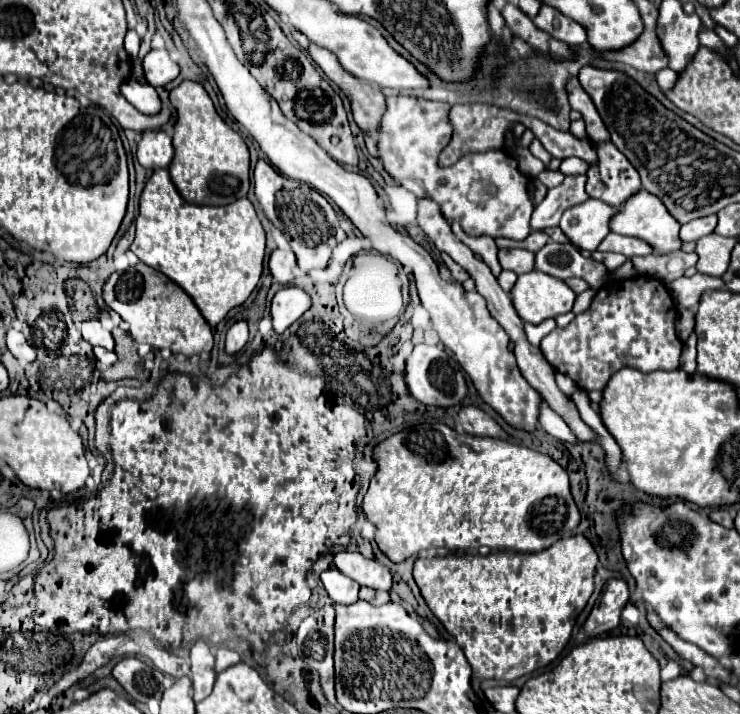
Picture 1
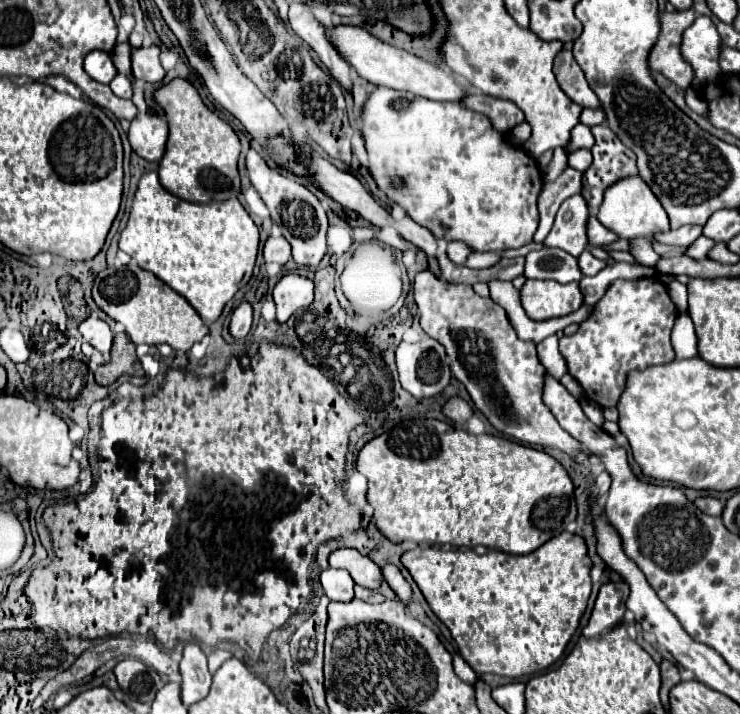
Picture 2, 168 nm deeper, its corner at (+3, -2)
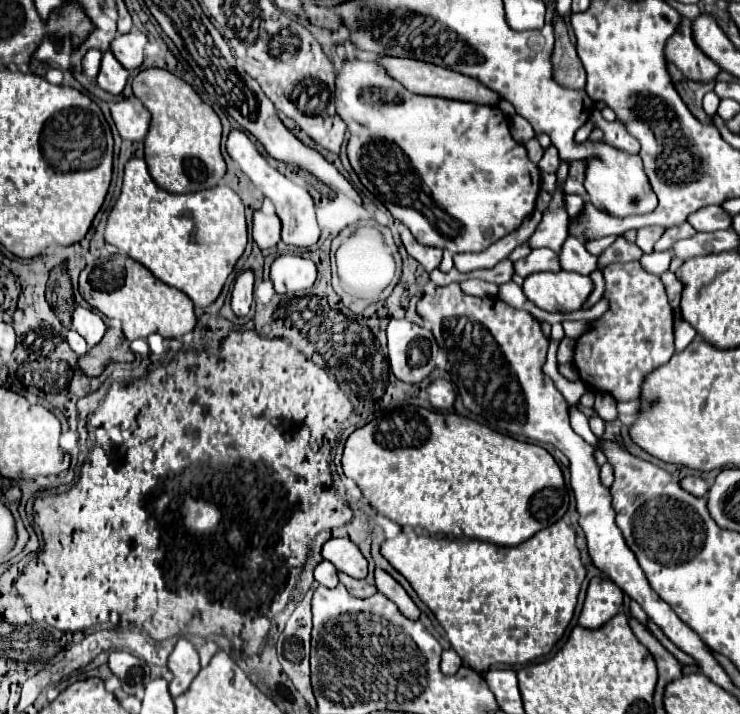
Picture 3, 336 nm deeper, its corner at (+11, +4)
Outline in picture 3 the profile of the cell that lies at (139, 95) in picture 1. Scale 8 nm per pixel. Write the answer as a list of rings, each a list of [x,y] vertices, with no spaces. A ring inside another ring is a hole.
[[[107,50],[103,54],[101,70],[99,70],[99,76],[97,76],[99,88],[107,90],[109,94],[121,94],[125,84],[127,84],[127,78],[129,78],[129,72],[119,64],[119,60],[113,56],[113,52]]]

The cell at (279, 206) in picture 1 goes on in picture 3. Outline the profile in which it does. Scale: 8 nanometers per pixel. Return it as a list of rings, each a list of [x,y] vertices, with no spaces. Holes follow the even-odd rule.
[[[239,128],[231,130],[231,134],[227,138],[227,152],[239,164],[243,174],[247,174],[249,180],[265,194],[265,198],[269,198],[273,202],[275,212],[277,212],[277,216],[283,224],[281,240],[287,246],[295,246],[295,248],[315,246],[317,240],[319,240],[319,226],[317,226],[317,220],[315,220],[315,204],[313,204],[311,194],[305,188],[291,182],[287,176],[283,176],[277,168],[273,168],[271,162],[265,156],[261,156],[257,146],[249,140],[249,136],[243,130],[239,130]]]

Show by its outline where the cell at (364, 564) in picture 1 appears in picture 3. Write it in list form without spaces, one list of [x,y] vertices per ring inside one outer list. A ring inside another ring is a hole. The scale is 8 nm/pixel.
[[[331,538],[323,546],[323,558],[329,560],[339,572],[353,578],[367,576],[367,560],[361,550],[347,538]]]

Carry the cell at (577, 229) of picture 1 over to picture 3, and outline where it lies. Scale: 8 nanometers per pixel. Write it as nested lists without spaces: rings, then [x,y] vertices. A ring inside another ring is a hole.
[[[541,174],[541,188],[551,194],[551,202],[543,212],[537,230],[529,238],[531,248],[545,246],[559,252],[563,242],[569,238],[569,214],[565,210],[565,198],[563,192],[557,188],[556,180],[555,174]]]

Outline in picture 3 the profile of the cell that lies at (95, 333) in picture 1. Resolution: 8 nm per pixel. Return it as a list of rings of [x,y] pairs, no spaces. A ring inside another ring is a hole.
[[[77,306],[73,312],[73,328],[87,340],[89,348],[99,344],[107,330],[103,318],[96,311],[82,306]]]

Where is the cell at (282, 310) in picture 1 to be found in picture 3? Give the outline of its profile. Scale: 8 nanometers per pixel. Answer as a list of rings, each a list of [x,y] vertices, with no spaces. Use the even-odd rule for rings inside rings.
[[[285,254],[271,264],[271,280],[277,294],[305,294],[317,278],[317,268],[311,260]]]

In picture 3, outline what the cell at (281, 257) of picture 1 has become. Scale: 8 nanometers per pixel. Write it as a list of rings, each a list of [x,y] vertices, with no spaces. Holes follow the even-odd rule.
[[[257,210],[253,216],[253,240],[261,250],[267,248],[275,248],[281,238],[281,222],[277,218],[277,214],[265,214],[263,210]]]

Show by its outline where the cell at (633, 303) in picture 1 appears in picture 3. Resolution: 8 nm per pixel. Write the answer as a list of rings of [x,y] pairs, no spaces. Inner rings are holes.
[[[639,262],[609,264],[603,268],[603,278],[603,298],[609,302],[609,310],[577,338],[573,364],[589,390],[611,394],[617,402],[637,400],[645,374],[665,364],[675,352],[673,308],[667,302],[659,276],[645,272]]]

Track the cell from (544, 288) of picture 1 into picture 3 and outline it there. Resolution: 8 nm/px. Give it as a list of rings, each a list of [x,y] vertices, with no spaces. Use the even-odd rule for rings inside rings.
[[[565,270],[557,274],[531,274],[523,282],[523,292],[535,306],[547,312],[563,314],[579,310],[589,296],[589,290],[593,290],[589,276]]]

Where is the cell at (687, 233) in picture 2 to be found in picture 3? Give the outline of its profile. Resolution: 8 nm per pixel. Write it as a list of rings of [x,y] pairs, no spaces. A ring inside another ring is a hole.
[[[649,226],[649,228],[641,228],[637,232],[637,246],[643,250],[643,252],[653,252],[653,244],[663,236],[665,228],[663,226]]]

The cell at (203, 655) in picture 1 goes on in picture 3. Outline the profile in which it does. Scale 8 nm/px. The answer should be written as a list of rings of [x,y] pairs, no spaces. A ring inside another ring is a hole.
[[[181,638],[175,644],[175,648],[173,648],[171,656],[169,656],[167,668],[175,674],[175,680],[169,682],[169,692],[171,692],[173,698],[181,696],[189,688],[193,678],[199,674],[199,670],[201,670],[199,654],[197,654],[195,646],[189,640]]]

